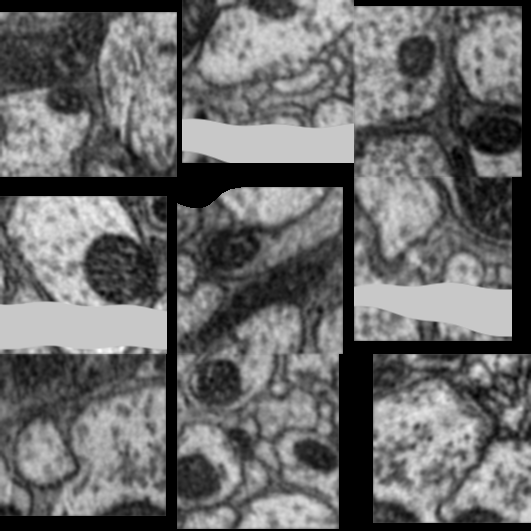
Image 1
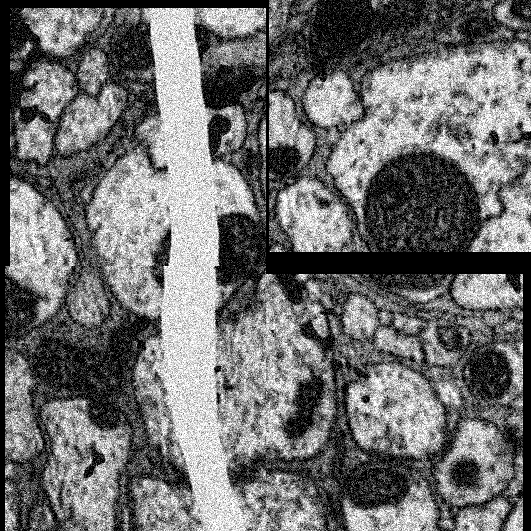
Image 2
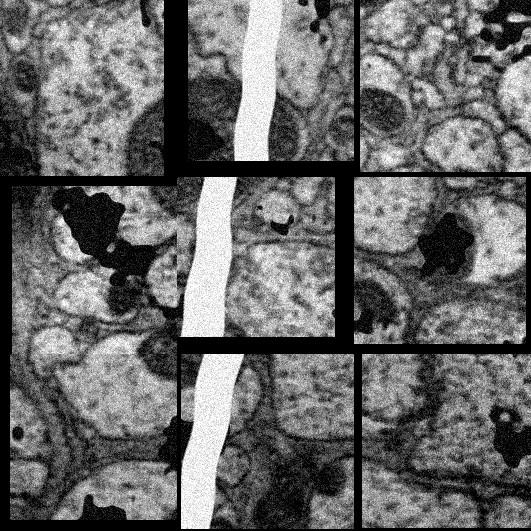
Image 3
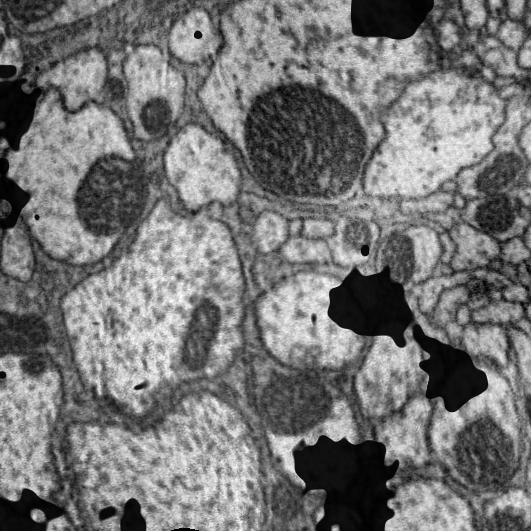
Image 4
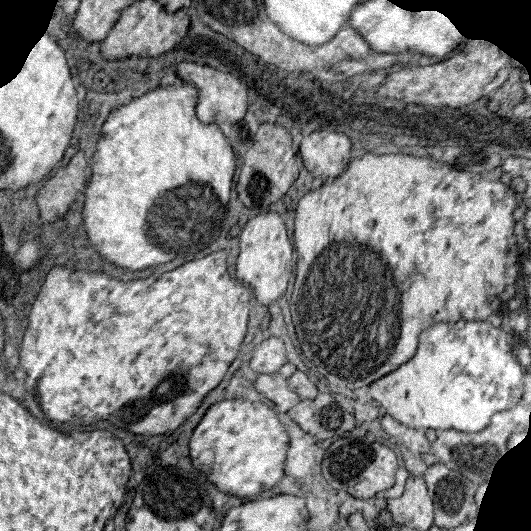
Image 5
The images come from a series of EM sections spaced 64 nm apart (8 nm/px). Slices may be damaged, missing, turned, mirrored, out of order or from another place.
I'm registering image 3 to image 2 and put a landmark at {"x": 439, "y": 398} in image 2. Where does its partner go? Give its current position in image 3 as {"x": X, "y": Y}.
{"x": 394, "y": 167}

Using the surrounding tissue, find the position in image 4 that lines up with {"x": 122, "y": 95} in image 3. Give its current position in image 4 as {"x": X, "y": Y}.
{"x": 331, "y": 68}

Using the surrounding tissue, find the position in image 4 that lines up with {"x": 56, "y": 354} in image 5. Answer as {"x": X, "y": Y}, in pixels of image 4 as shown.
{"x": 104, "y": 351}

